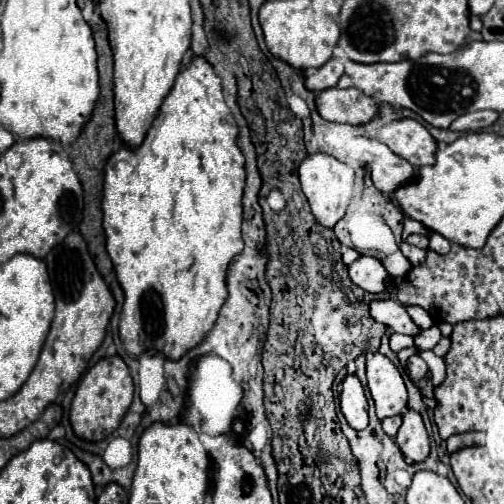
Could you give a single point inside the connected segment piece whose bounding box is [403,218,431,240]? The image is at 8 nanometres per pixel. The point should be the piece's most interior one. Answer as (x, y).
(410, 226)

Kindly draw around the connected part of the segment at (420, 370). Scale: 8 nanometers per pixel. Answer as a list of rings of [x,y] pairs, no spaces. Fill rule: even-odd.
[[[411,356],[411,358],[407,360],[407,370],[409,370],[411,378],[413,378],[415,382],[419,382],[419,380],[425,378],[425,374],[427,374],[427,364],[425,364],[419,356]]]

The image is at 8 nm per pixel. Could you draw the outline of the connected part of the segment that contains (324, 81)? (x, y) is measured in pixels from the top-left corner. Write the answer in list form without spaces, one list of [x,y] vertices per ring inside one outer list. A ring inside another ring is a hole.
[[[331,58],[327,64],[323,64],[305,78],[305,88],[311,92],[321,92],[337,86],[337,80],[341,76],[343,76],[343,64],[337,58]]]

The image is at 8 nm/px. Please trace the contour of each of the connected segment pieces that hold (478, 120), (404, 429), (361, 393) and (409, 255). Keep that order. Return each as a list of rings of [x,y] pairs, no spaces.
[[[493,110],[467,112],[467,114],[459,116],[457,120],[453,120],[449,130],[455,130],[455,132],[477,132],[477,130],[483,130],[483,128],[491,126],[497,120],[497,116],[499,114],[493,112]]]
[[[407,410],[403,414],[403,424],[395,436],[395,442],[401,454],[411,462],[423,462],[429,456],[429,436],[419,412]]]
[[[355,374],[345,376],[343,390],[339,394],[339,406],[351,428],[355,428],[355,430],[367,428],[367,422],[369,422],[367,420],[367,398],[365,398],[365,390]]]
[[[401,242],[401,252],[403,252],[403,256],[413,264],[413,266],[419,266],[419,264],[423,264],[423,260],[425,260],[425,250],[423,248],[415,248],[415,246],[411,246],[411,244],[407,244],[407,242]]]

